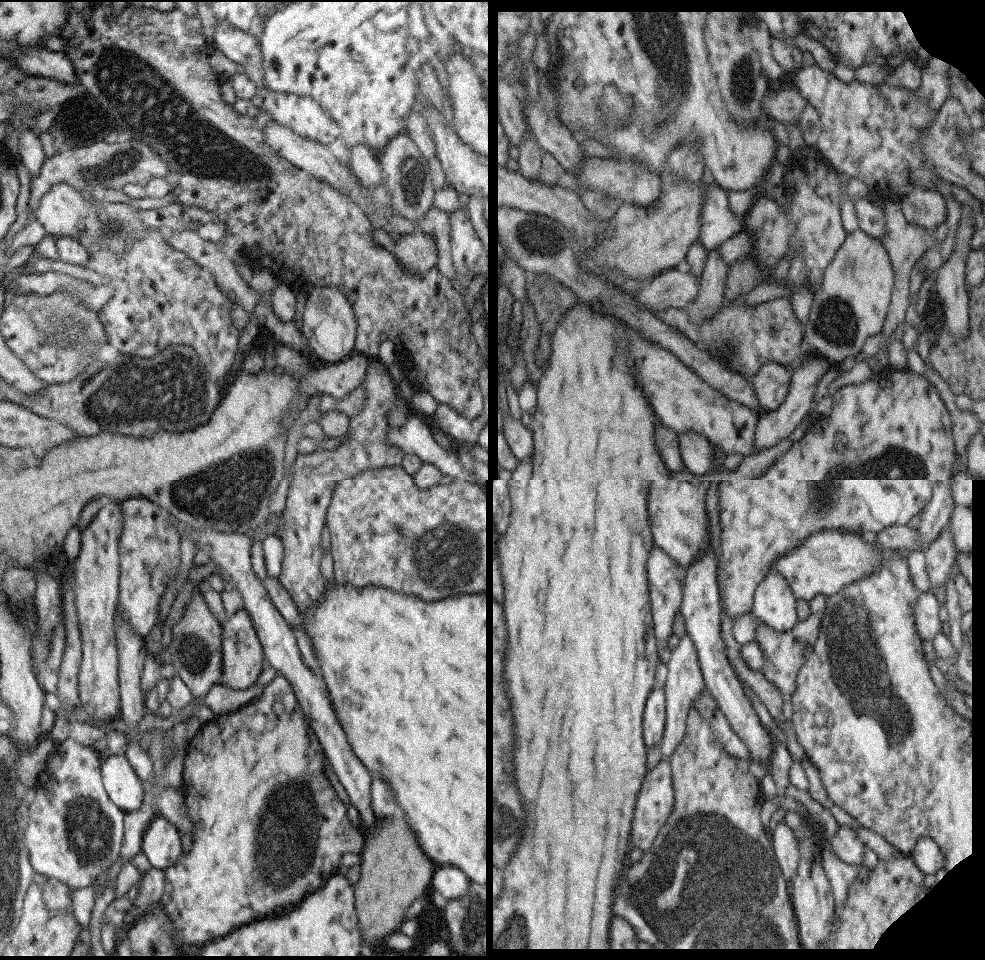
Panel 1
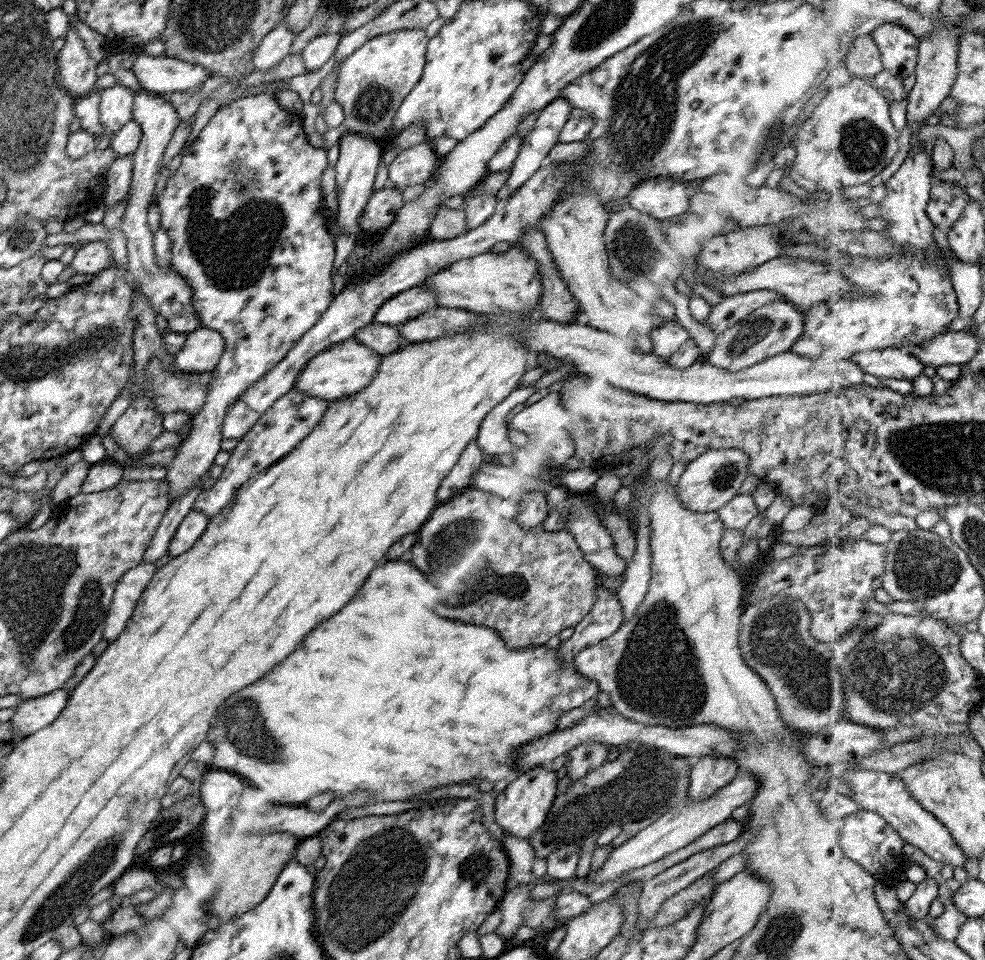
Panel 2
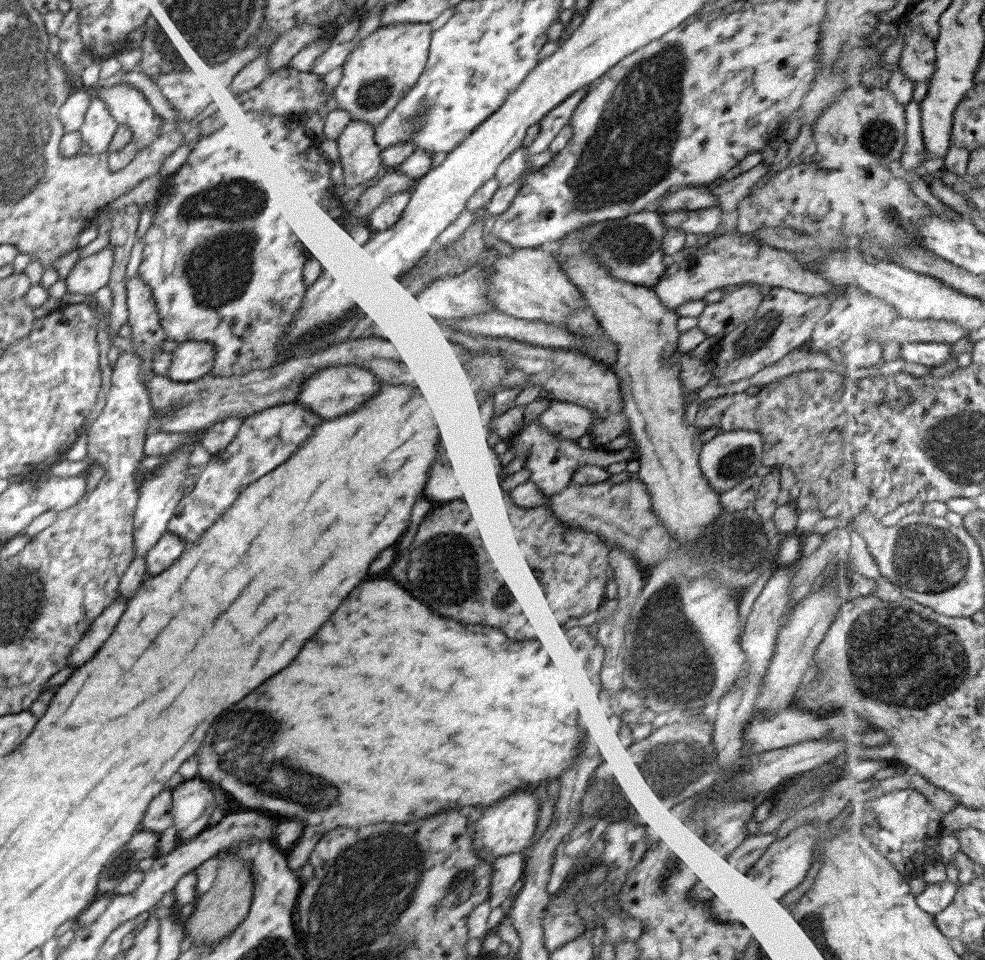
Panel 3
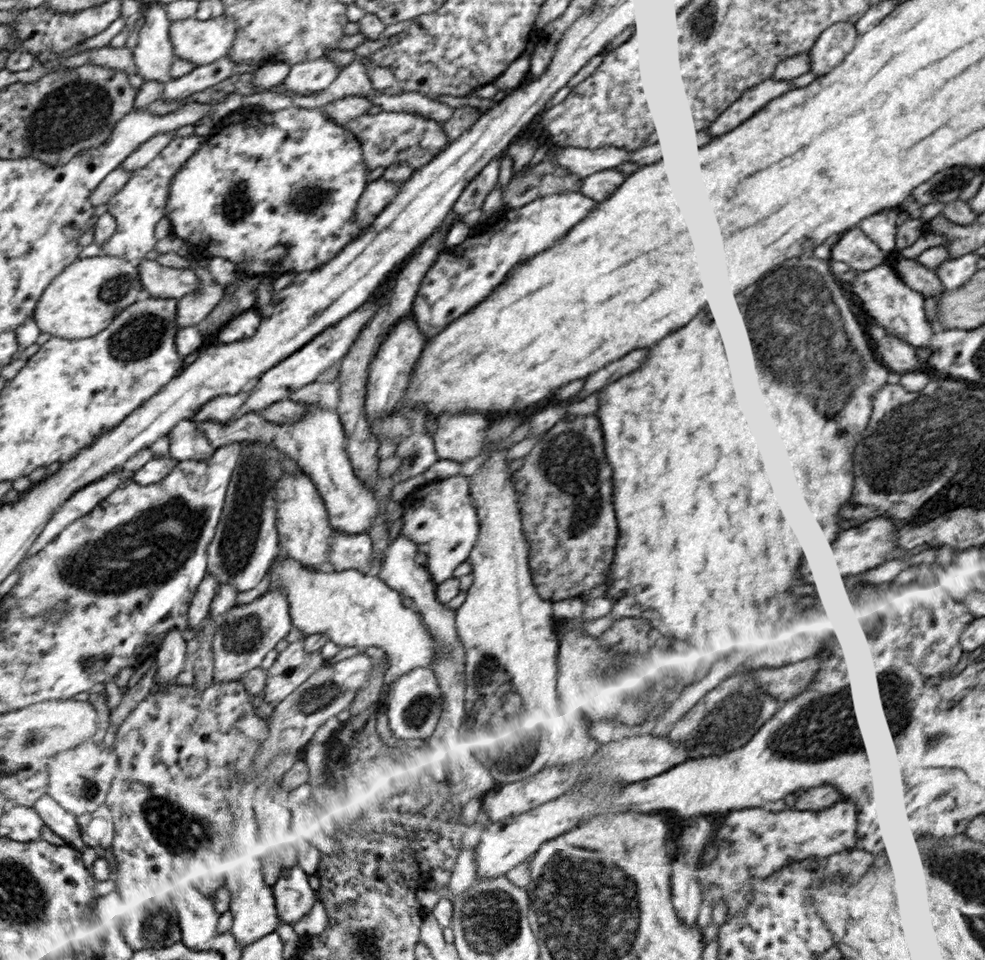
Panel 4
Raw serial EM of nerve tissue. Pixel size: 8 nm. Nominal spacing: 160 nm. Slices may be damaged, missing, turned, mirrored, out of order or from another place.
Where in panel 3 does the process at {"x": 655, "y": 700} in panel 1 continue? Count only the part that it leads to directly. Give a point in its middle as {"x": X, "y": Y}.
{"x": 159, "y": 558}

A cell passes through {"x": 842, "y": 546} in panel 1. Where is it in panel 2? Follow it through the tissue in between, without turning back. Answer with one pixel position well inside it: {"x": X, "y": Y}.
{"x": 164, "y": 289}

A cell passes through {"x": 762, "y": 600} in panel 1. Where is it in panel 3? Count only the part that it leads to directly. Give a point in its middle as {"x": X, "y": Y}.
{"x": 188, "y": 362}

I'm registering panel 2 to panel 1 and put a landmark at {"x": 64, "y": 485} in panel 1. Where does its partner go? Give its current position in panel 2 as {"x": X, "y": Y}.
{"x": 778, "y": 791}

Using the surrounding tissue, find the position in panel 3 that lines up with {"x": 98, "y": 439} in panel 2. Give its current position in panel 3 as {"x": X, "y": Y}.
{"x": 78, "y": 454}

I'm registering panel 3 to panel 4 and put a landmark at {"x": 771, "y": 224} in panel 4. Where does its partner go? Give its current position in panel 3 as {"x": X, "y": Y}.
{"x": 181, "y": 709}

